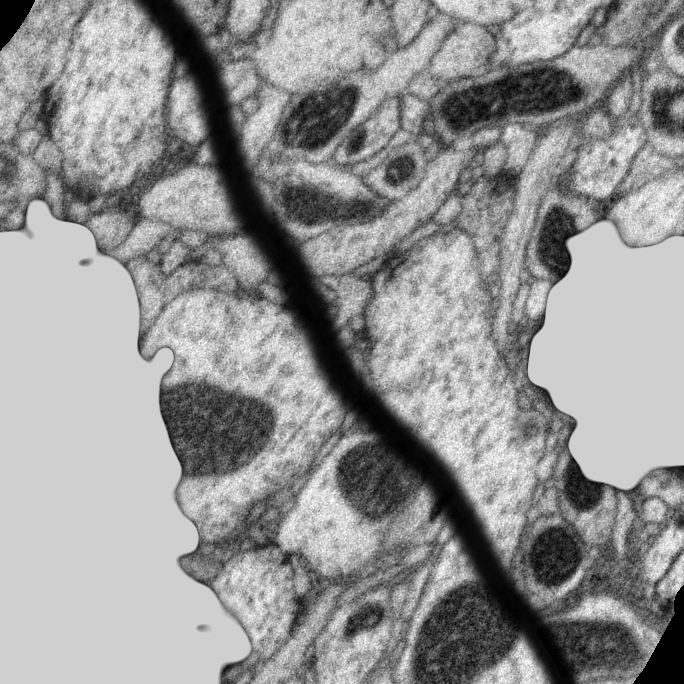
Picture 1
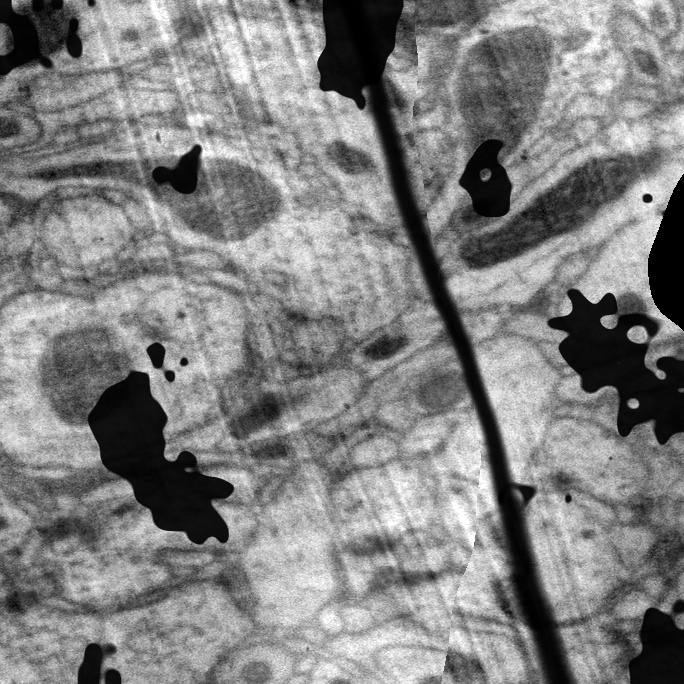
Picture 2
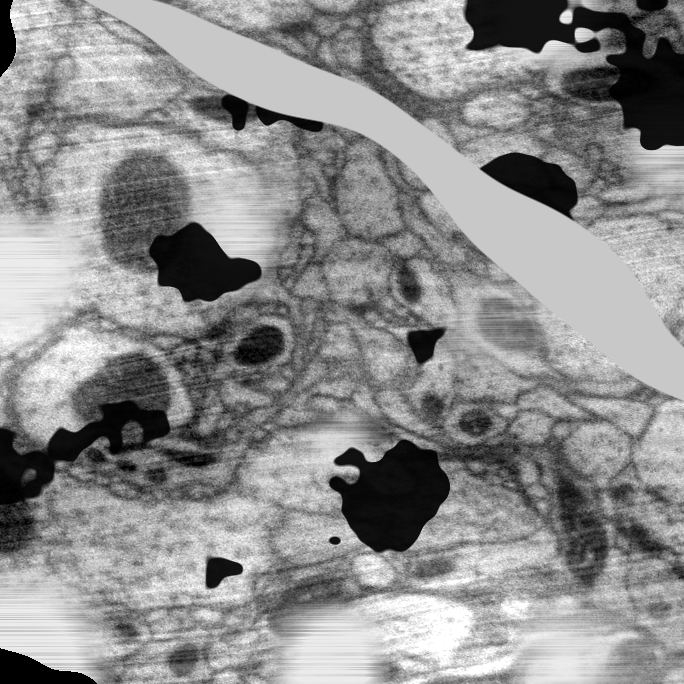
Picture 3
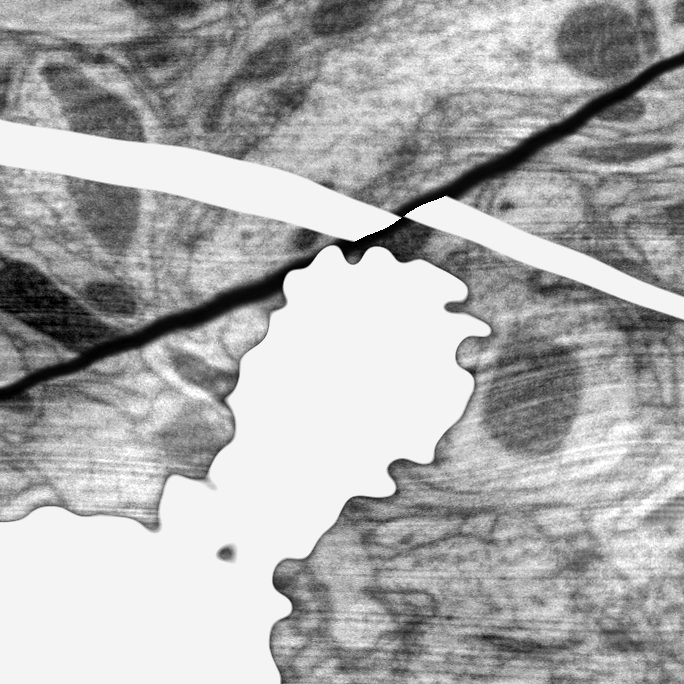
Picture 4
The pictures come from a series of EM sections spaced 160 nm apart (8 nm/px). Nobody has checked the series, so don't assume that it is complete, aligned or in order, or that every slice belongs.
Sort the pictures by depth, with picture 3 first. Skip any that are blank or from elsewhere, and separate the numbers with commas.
3, 1, 4, 2

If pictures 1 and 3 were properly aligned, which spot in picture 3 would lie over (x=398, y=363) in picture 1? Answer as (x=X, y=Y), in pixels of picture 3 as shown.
(x=290, y=447)

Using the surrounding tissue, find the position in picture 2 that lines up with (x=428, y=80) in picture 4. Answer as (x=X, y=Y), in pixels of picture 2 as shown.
(x=224, y=57)

